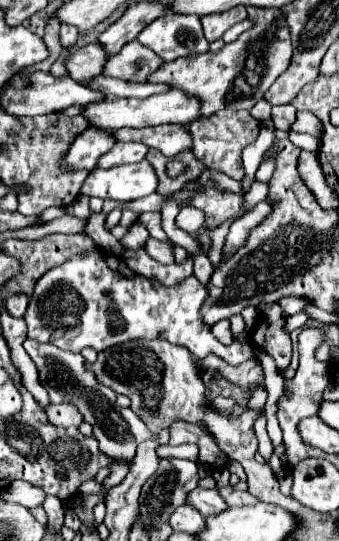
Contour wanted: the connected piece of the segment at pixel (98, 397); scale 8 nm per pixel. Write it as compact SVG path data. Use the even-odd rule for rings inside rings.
M30 338L24 340L24 350L34 360L40 372L40 382L50 394L50 402L52 404L60 404L60 402L76 404L84 420L94 426L94 436L100 442L100 450L108 454L112 460L132 460L138 442L152 438L146 424L130 408L122 408L116 404L116 392L100 384L92 372L84 370L84 358L80 354L60 350L52 344L40 344Z

